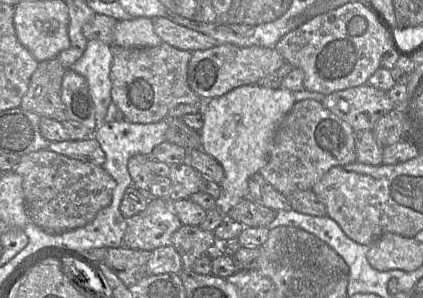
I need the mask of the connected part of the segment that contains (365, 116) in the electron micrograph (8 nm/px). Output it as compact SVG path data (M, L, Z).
M369 84L332 92L321 103L355 132L372 131L376 122L395 108L387 92Z

